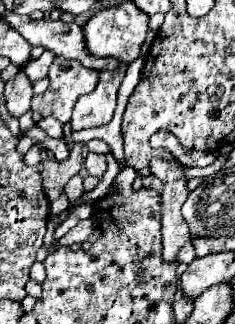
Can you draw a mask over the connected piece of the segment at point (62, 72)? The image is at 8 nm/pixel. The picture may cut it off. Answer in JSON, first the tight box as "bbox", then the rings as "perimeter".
{"bbox":[31,56,99,124],"perimeter":[[[57,56],[49,66],[49,88],[41,96],[31,100],[31,110],[43,116],[55,116],[63,124],[71,120],[75,102],[93,92],[99,80],[99,72],[81,66],[75,60],[63,60]]]}

